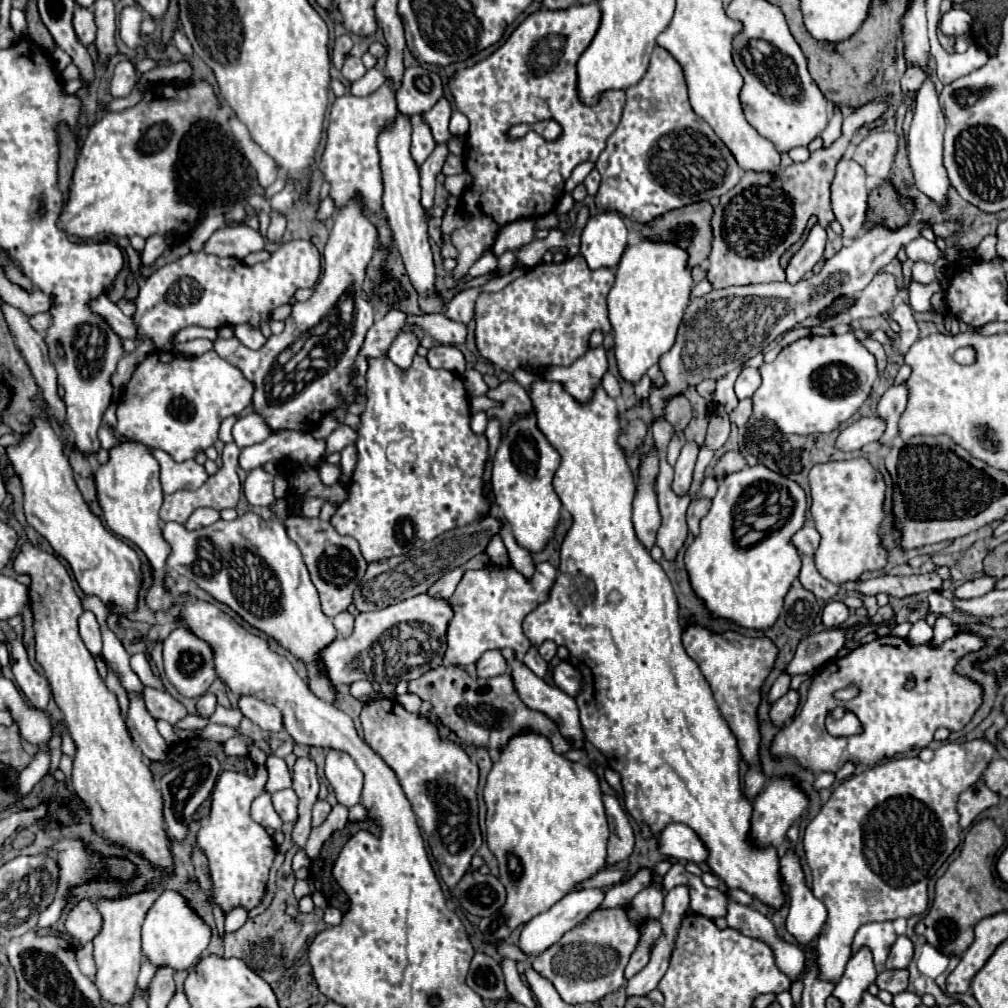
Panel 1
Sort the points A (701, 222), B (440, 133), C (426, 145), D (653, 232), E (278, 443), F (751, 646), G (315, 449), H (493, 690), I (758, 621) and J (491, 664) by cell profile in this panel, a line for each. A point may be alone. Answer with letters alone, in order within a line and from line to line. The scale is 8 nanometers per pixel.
A D
B
C
E G
F
H
I
J

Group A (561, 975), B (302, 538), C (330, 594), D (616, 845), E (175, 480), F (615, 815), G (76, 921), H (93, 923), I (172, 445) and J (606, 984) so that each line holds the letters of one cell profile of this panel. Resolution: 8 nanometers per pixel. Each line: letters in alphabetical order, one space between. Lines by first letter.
A J
B C
D F
E
G H
I

